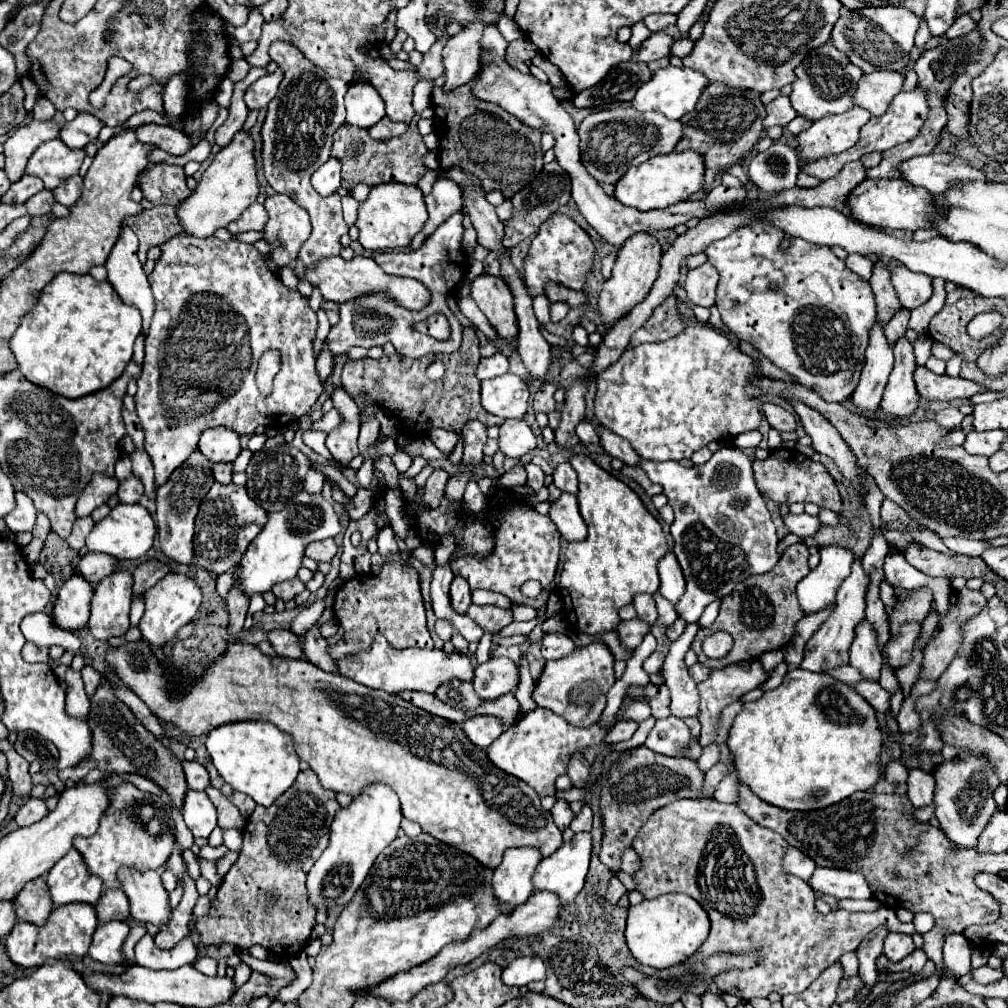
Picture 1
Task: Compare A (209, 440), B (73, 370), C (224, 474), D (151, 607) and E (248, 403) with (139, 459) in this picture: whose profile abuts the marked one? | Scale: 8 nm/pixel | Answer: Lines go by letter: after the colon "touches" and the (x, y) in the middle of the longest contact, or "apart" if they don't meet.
A: apart
B: apart
C: apart
D: apart
E: touches (153, 467)

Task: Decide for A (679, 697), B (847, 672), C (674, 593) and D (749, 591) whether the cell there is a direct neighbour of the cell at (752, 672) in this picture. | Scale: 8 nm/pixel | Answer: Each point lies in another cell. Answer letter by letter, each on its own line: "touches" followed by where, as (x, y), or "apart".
A: touches (699, 700)
B: apart
C: apart
D: touches (734, 663)

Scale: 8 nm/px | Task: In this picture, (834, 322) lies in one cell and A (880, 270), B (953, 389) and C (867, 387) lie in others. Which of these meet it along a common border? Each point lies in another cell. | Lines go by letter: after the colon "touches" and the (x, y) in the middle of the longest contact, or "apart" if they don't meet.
A: touches (874, 299)
B: apart
C: touches (863, 358)

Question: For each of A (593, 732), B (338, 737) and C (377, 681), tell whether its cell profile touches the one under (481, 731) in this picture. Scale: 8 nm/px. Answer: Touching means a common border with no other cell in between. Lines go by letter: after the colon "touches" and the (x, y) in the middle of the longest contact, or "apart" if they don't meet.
A: touches (497, 737)
B: touches (470, 739)
C: apart

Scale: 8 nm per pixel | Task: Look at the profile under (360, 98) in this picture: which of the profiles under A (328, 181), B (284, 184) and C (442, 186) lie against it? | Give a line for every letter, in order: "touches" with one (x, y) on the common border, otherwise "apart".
A: apart
B: touches (344, 104)
C: apart

